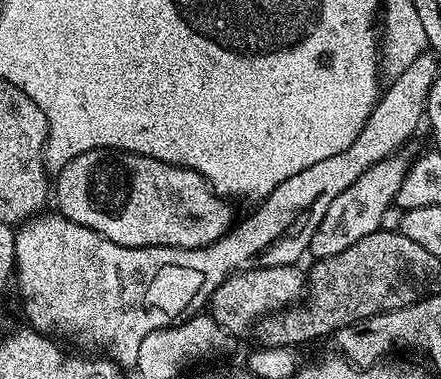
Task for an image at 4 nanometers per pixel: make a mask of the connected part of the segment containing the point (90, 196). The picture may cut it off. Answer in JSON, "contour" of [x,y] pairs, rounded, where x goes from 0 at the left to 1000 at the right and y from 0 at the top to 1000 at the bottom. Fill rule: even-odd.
{"contour":[[[202,398],[186,404],[127,462],[129,554],[166,588],[190,594],[238,631],[283,652],[406,652],[444,657],[488,641],[526,596],[522,546],[506,517],[488,509],[467,470],[431,441],[401,441],[347,420],[342,409],[302,409],[288,398]]]}

